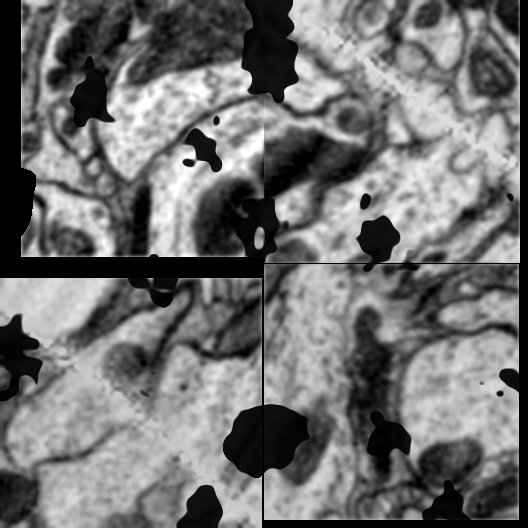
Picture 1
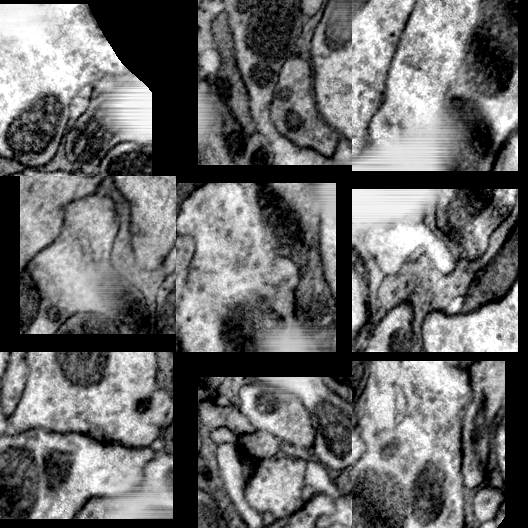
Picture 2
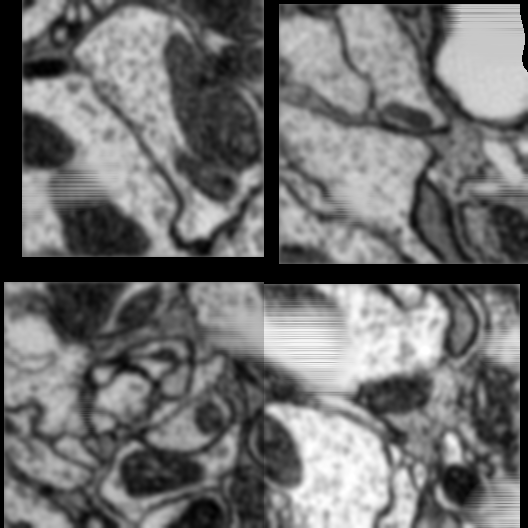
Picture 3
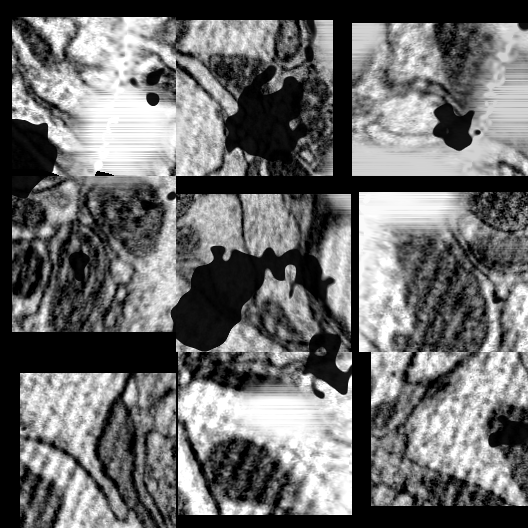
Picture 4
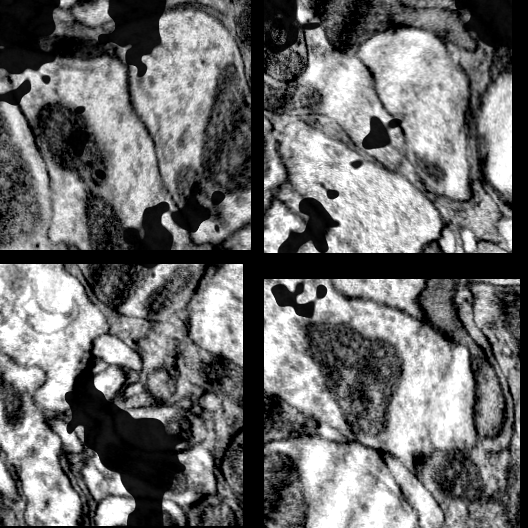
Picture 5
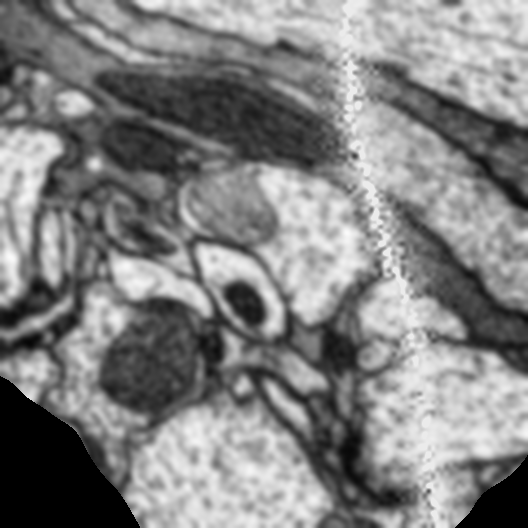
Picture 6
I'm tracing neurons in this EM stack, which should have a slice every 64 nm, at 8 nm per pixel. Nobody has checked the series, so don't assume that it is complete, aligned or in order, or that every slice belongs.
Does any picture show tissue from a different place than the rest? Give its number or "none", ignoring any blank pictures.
6

